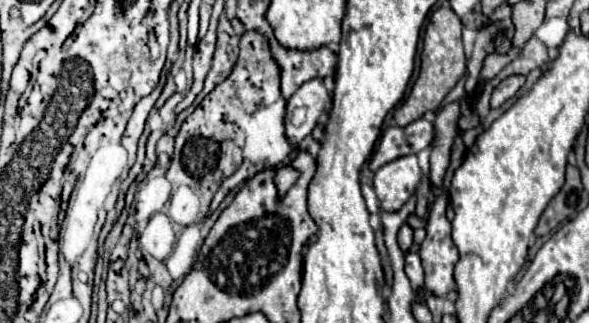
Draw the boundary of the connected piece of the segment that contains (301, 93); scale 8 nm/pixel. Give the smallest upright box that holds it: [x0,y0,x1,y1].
[286,79,330,147]

